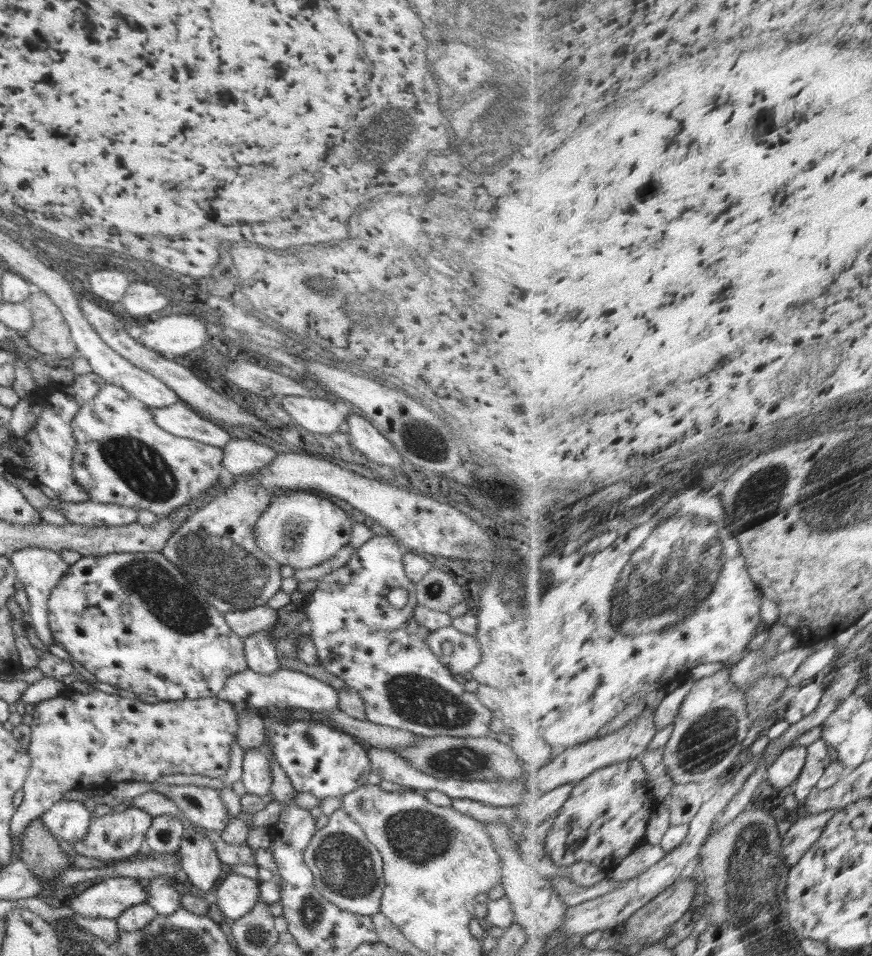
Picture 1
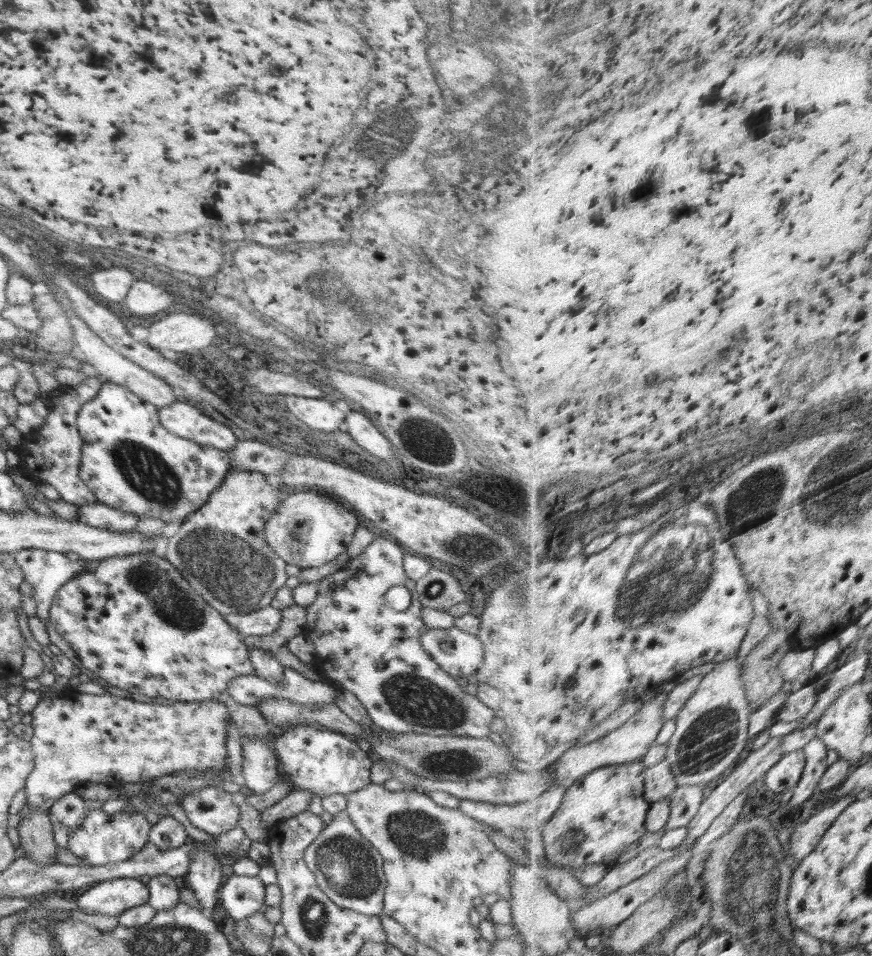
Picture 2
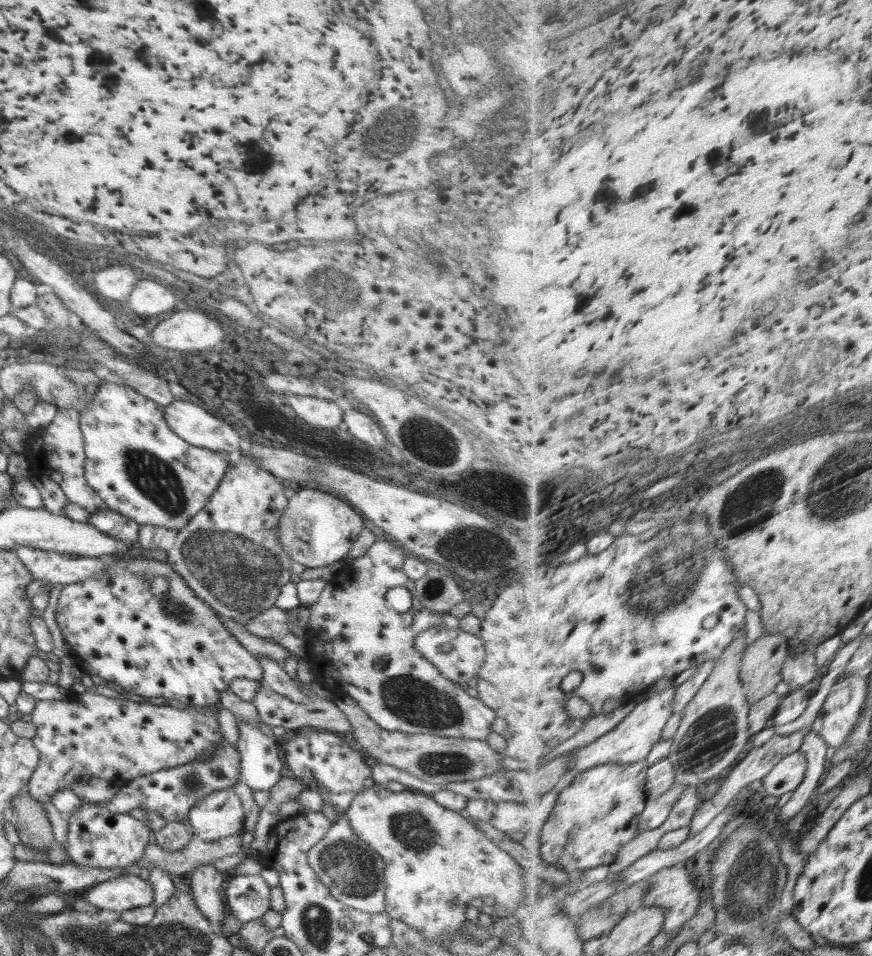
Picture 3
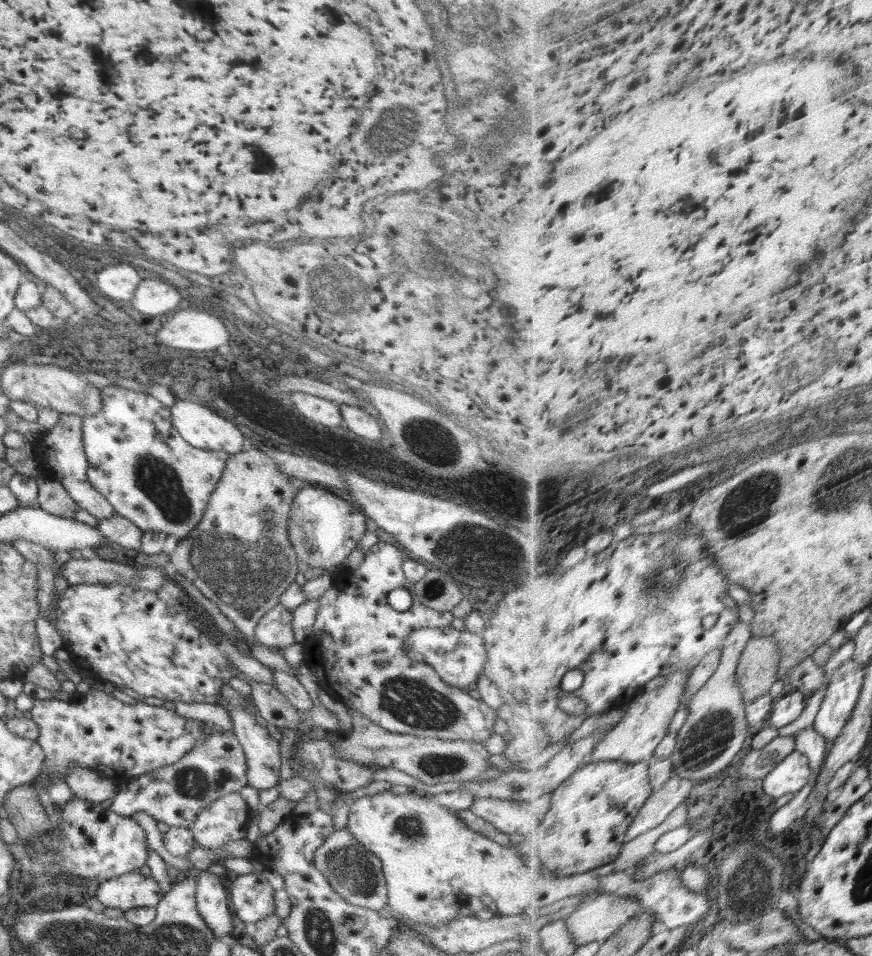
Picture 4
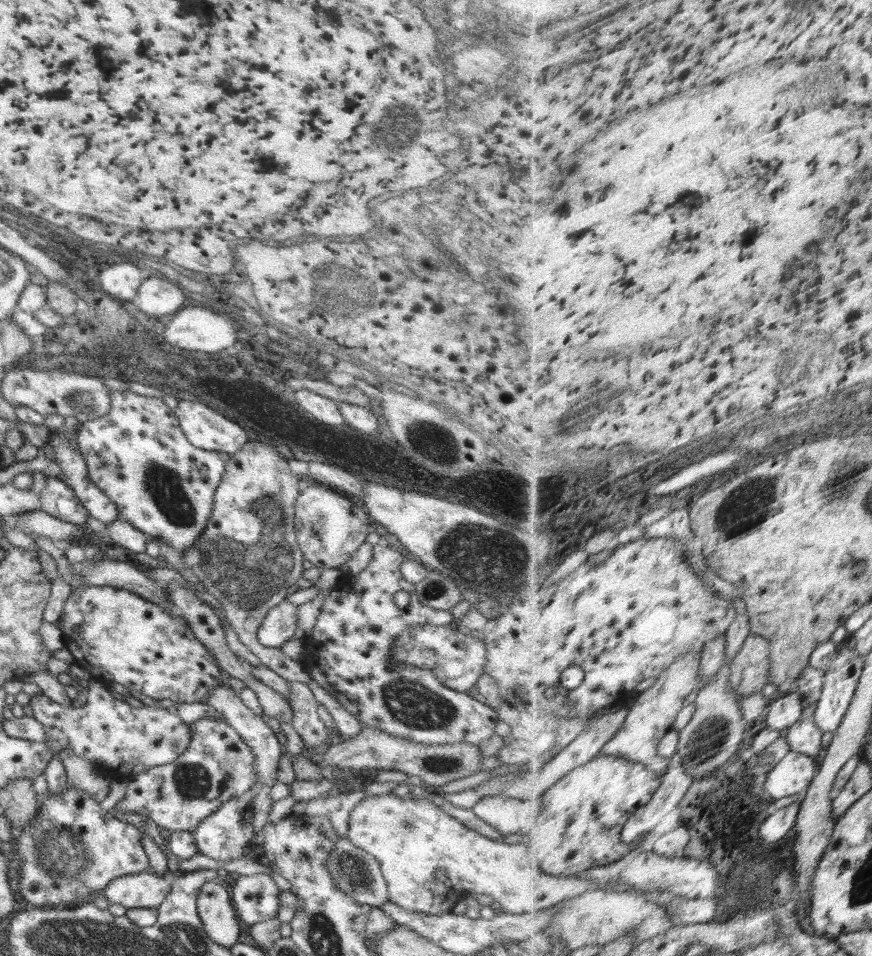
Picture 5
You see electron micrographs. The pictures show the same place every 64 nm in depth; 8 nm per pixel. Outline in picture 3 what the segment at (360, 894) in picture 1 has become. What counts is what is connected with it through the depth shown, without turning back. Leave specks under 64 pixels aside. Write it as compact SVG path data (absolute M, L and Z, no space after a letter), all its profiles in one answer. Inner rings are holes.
M341 813L340 817L332 822L332 827L326 835L310 847L307 864L338 902L374 914L385 910L386 873L383 859L366 841L356 836L346 813Z

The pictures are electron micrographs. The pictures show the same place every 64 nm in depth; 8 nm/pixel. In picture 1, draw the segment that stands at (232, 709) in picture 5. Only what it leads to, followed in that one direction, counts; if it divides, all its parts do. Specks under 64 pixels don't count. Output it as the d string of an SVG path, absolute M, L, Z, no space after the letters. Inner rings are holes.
M252 750L243 754L242 783L248 795L266 797L272 783L265 752Z

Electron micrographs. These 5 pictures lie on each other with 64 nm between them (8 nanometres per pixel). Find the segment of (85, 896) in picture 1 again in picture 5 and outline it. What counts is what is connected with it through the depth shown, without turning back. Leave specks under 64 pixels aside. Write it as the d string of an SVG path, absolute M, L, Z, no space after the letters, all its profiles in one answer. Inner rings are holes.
M135 873L110 881L103 894L110 904L131 908L159 908L171 887L171 877Z

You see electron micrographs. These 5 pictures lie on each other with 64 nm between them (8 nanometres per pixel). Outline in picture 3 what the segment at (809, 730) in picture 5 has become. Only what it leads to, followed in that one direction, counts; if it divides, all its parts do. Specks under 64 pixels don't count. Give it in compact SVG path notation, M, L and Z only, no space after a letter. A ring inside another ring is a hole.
M815 731L807 737L807 742L803 744L801 751L809 758L808 775L790 803L783 809L783 814L780 815L780 824L785 824L790 818L800 814L808 802L816 797L817 789L823 783L831 766L828 762L828 752L830 752L828 748L828 742Z

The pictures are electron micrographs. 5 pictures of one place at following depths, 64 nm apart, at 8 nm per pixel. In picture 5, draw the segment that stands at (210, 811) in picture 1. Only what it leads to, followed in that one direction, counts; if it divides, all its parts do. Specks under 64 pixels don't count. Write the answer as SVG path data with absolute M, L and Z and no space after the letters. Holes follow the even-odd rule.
M248 794L230 798L218 810L202 819L202 823L192 832L200 855L216 861L233 861L243 857L244 847L250 844L255 837L252 802Z

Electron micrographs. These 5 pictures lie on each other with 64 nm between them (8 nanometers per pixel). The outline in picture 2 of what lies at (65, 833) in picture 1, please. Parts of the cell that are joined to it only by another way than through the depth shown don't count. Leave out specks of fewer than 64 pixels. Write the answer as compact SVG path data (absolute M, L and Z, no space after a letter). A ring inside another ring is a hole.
M76 793L62 796L48 811L50 823L62 824L68 828L68 835L84 824L84 816L89 809L89 804L84 802Z

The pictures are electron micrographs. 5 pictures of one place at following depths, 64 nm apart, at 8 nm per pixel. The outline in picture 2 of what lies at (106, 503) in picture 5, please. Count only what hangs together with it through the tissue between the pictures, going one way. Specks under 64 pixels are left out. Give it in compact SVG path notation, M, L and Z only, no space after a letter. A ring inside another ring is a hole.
M92 376L82 380L76 387L66 386L65 394L58 397L50 408L46 421L30 434L30 441L24 439L24 444L16 450L21 456L21 471L33 481L46 482L54 486L60 494L60 499L76 506L98 503L93 492L80 480L80 459L82 458L82 438L78 434L76 421L78 411L100 391L100 378Z

